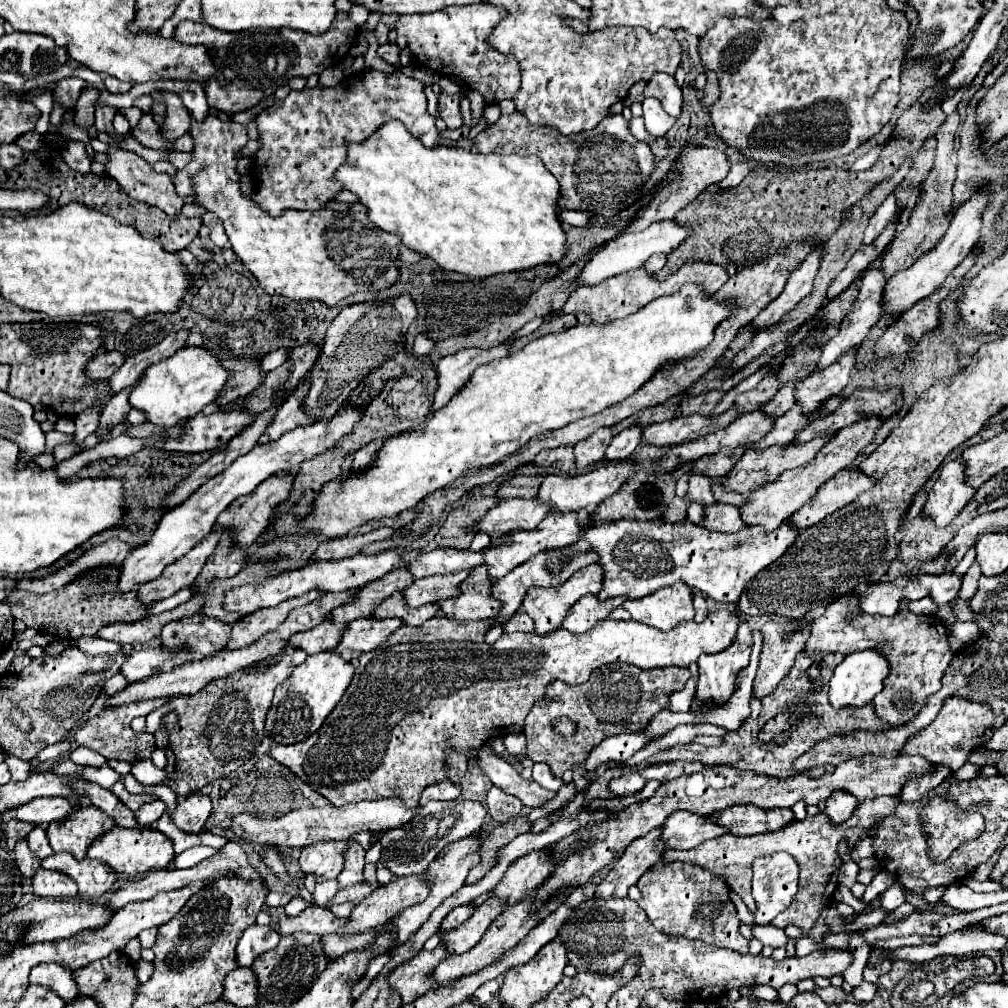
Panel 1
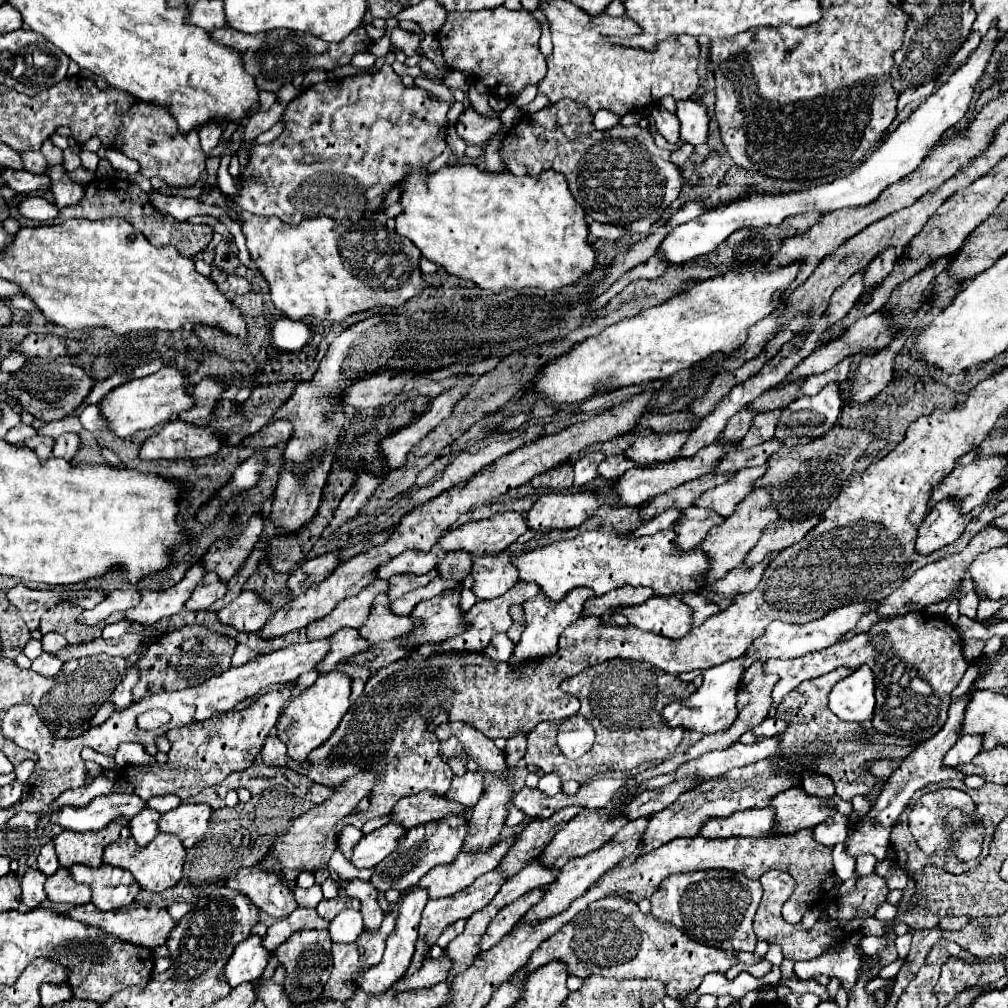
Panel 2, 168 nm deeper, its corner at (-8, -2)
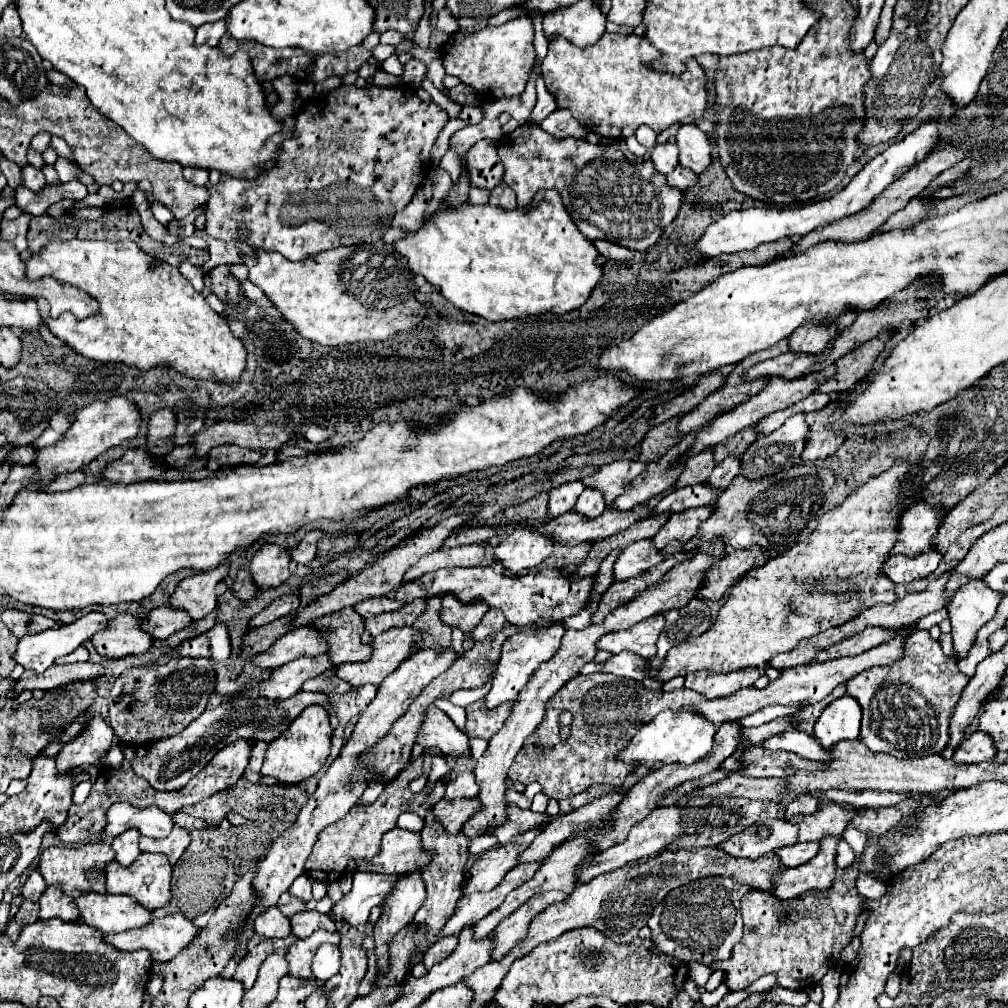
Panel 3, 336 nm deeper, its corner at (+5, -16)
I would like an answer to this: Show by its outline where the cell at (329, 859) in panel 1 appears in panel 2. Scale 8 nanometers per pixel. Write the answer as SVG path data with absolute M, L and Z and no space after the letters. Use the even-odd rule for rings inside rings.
M390 822L374 830L372 834L366 834L354 848L352 864L356 868L374 868L398 848L398 840L402 838L402 834L406 834L406 828L398 822Z

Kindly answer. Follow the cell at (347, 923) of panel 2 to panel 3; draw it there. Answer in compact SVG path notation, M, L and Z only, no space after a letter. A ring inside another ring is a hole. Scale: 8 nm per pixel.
M321 944L311 964L315 978L327 982L331 976L337 974L339 966L341 966L341 948L335 944Z

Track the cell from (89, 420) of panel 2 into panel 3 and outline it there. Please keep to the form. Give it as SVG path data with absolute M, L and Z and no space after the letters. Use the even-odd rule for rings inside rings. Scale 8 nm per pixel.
M47 428L43 434L37 440L33 441L31 445L36 448L42 448L45 446L53 445L60 441L63 437L63 434L58 434L51 428Z

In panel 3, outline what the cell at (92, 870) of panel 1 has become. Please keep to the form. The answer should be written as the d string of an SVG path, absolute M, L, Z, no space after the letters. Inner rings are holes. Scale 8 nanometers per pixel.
M87 892L73 900L81 912L81 922L101 930L103 934L141 928L151 920L149 910L127 894Z

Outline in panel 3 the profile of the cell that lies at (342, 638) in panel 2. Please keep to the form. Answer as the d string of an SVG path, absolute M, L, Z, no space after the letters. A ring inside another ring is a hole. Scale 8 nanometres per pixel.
M319 654L319 656L303 656L297 658L277 670L273 670L271 678L261 684L261 696L271 698L271 700L285 700L289 696L297 694L302 685L321 674L323 670L331 668L329 654Z

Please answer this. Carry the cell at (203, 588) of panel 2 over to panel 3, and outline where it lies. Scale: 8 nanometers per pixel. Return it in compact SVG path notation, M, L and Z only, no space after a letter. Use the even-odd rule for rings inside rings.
M161 606L151 610L145 616L143 628L157 640L167 640L171 634L175 634L181 628L187 628L191 624L191 616L181 610L181 608L171 608L171 606Z

